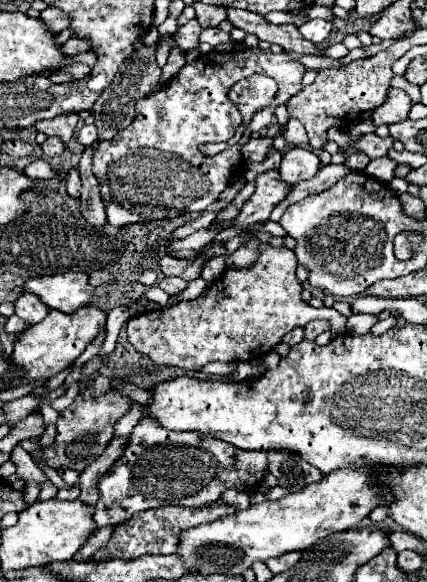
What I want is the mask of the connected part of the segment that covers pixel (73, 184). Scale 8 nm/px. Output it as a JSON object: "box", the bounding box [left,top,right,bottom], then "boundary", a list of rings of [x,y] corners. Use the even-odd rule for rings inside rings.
{"box":[67,167,81,199],"boundary":[[[75,167],[67,173],[67,193],[77,199],[79,191],[81,191],[81,179],[79,179],[79,169]]]}

